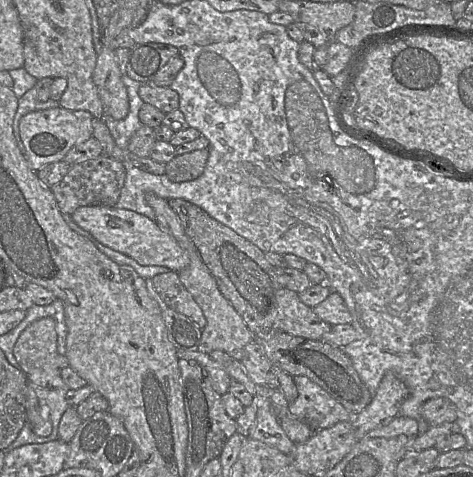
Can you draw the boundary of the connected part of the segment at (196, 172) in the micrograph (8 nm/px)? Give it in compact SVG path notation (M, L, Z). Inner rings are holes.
M208 148L175 156L166 164L166 175L173 182L195 180L204 172L208 157Z

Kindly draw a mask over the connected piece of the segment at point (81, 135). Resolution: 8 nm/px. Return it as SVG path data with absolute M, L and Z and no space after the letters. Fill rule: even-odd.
M61 106L24 115L20 120L19 131L30 167L37 172L49 163L62 161L75 145L93 136L93 120L94 116L88 111L73 111Z

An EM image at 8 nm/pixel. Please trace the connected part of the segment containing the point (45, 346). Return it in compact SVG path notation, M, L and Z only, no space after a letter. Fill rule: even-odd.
M43 317L32 322L18 337L13 354L30 385L51 386L60 374L54 319Z

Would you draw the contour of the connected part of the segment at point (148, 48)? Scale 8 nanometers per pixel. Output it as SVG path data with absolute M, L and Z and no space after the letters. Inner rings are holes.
M136 43L130 52L127 76L141 84L150 83L167 62L177 55L180 55L178 48L170 44Z

